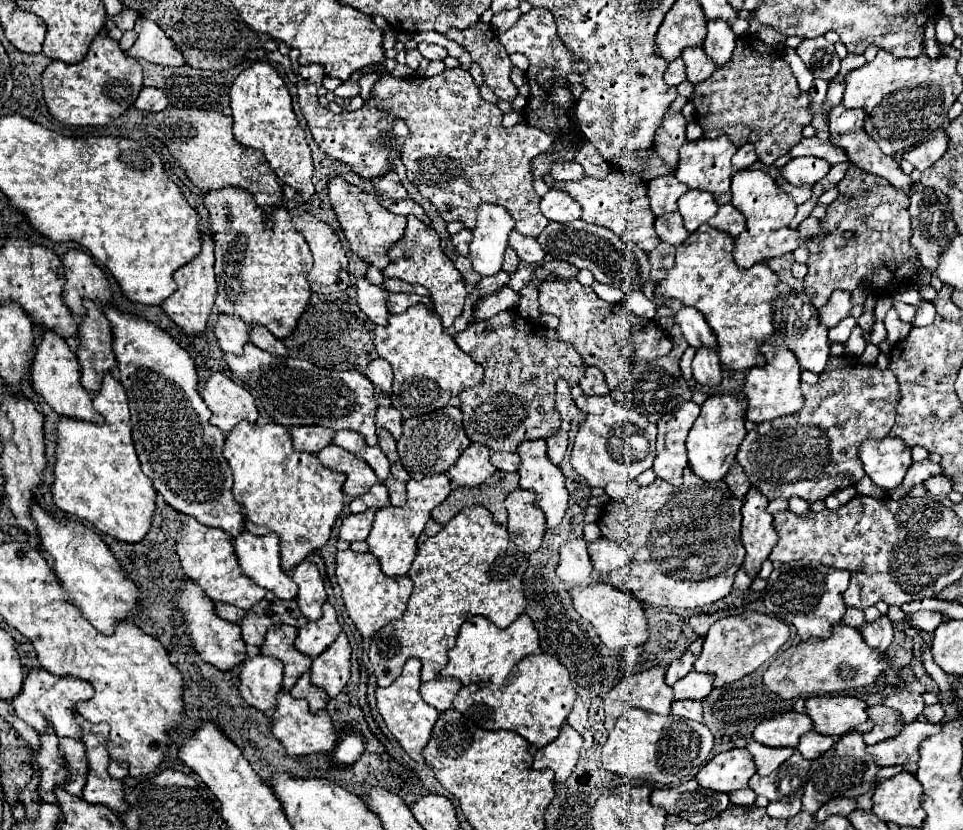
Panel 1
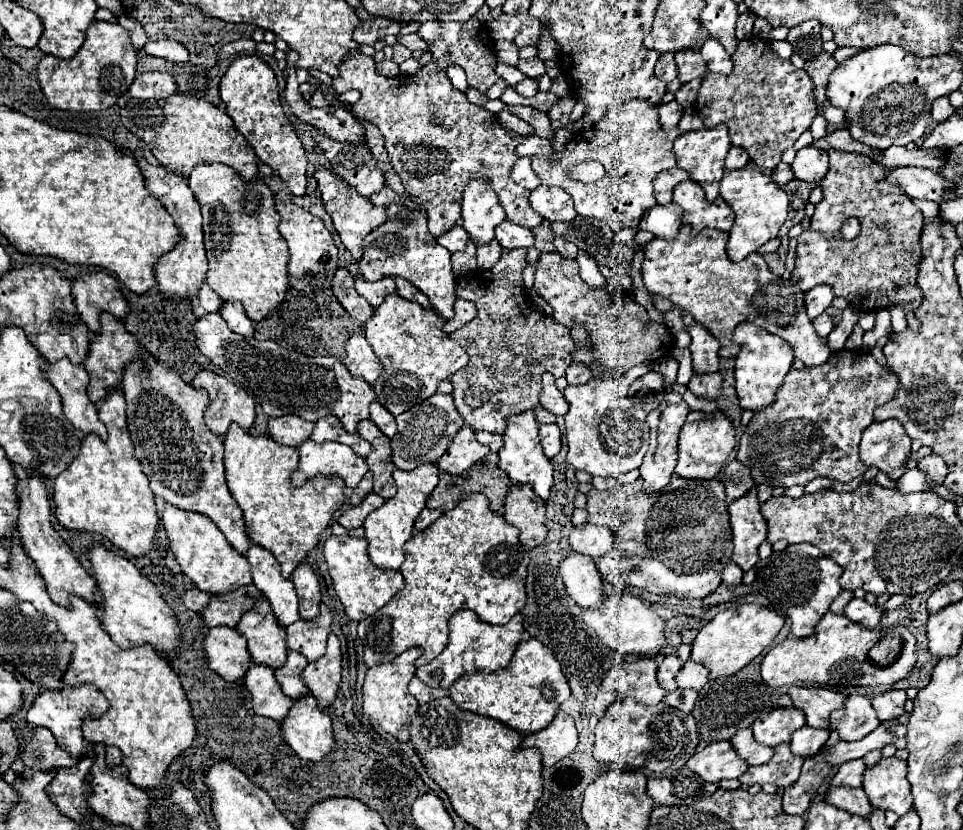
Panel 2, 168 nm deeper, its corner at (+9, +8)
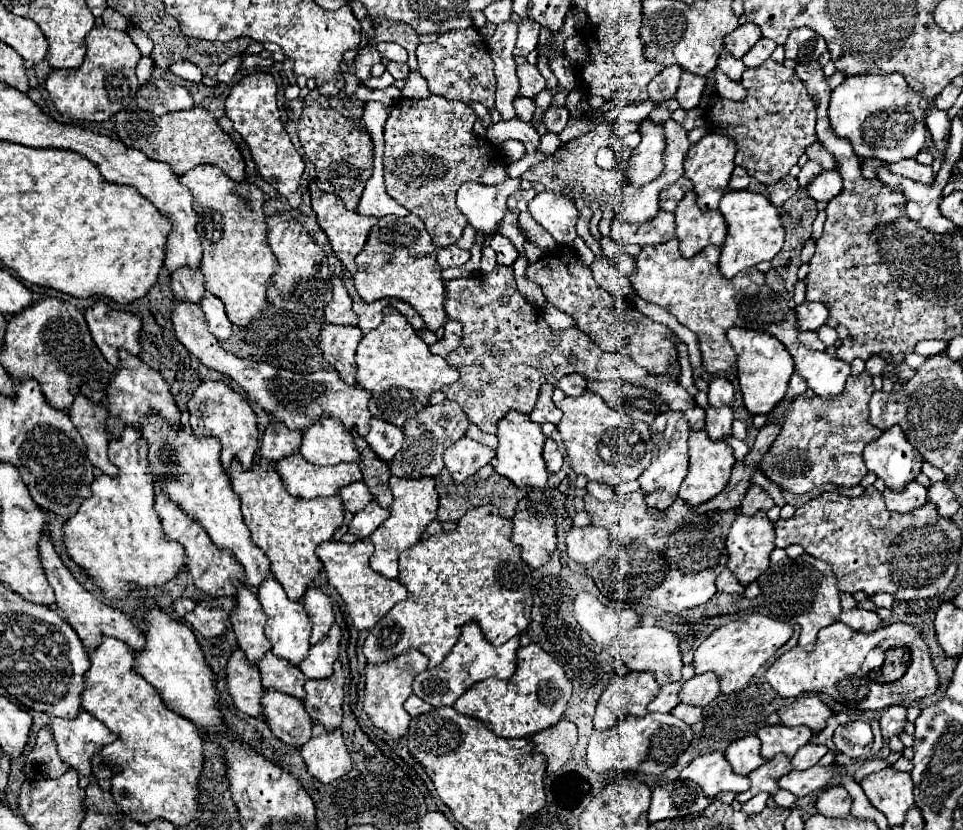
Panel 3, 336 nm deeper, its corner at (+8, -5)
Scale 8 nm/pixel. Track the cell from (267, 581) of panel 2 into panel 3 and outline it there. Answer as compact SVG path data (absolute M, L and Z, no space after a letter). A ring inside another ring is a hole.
M269 578L261 584L261 588L257 590L257 598L267 614L267 624L265 624L265 636L271 640L273 648L271 652L281 658L281 660L287 660L291 666L299 666L305 656L309 654L309 636L311 636L311 622L307 618L307 612L303 608L301 602L291 602L283 590L283 586L275 580L275 578Z

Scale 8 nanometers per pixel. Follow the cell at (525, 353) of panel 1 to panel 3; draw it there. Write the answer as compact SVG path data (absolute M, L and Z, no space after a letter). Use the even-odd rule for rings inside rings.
M497 266L489 274L473 274L467 278L453 278L445 282L445 312L447 320L457 320L463 324L463 344L453 352L447 354L445 360L449 366L459 370L459 380L453 384L445 385L441 389L447 396L447 400L455 400L465 410L469 422L479 426L483 432L497 434L497 422L501 416L509 410L517 410L523 414L529 414L537 402L537 394L543 382L557 384L561 376L569 372L579 372L587 380L613 380L613 382L631 382L635 386L643 386L649 390L655 390L661 394L661 402L669 406L669 410L677 410L685 416L691 430L703 430L705 428L705 410L695 404L695 400L689 396L689 392L675 380L667 376L655 376L649 370L637 366L627 354L621 352L605 352L595 342L589 340L589 336L577 328L565 328L565 330L551 330L549 324L543 318L543 312L531 306L525 296L517 290L513 268L511 266Z

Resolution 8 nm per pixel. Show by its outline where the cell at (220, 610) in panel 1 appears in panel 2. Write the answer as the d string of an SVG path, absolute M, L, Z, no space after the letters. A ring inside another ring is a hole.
M190 589L184 593L184 605L196 613L200 613L210 603L210 593L204 593L200 589Z

